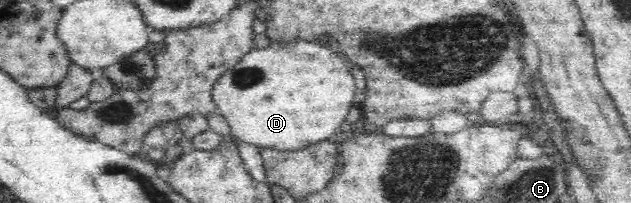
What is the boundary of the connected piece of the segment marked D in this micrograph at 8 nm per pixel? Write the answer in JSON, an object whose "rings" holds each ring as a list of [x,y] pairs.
{"rings":[[[309,41],[269,44],[263,49],[251,49],[215,82],[212,100],[216,112],[223,115],[231,127],[230,138],[258,148],[294,152],[318,141],[328,140],[342,129],[344,120],[355,99],[355,80],[349,67],[331,49]]]}

